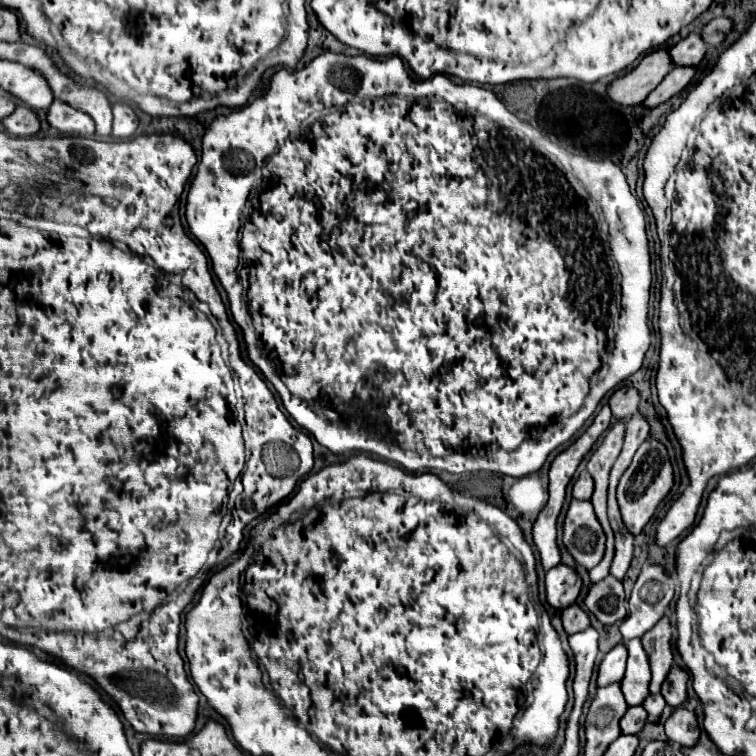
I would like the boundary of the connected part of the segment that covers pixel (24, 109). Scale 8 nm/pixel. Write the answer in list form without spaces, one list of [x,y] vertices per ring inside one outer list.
[[[16,106],[16,110],[6,116],[4,120],[4,126],[6,126],[6,132],[12,134],[12,136],[34,136],[40,132],[40,120],[36,116],[36,112],[30,108],[30,106]]]

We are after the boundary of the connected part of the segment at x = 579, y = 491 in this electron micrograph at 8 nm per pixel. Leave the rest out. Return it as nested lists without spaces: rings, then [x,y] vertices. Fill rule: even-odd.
[[[582,472],[572,488],[572,496],[578,500],[588,500],[592,498],[592,492],[594,492],[594,478],[588,472]]]

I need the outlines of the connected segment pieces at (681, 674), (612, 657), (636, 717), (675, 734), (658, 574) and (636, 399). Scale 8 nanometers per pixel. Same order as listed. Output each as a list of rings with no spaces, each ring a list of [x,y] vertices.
[[[672,666],[670,674],[666,676],[662,684],[662,696],[666,704],[670,706],[680,706],[686,700],[686,684],[688,684],[688,672],[680,666]]]
[[[624,642],[616,644],[600,662],[598,668],[598,686],[608,686],[612,682],[620,682],[624,676],[624,668],[626,668],[626,658],[628,658],[628,650],[624,646]]]
[[[640,706],[628,708],[628,712],[620,720],[622,734],[638,734],[644,728],[646,718],[648,718],[648,714],[644,712],[644,708],[640,708]]]
[[[676,708],[666,720],[666,736],[680,746],[694,746],[700,740],[696,712],[688,708]]]
[[[662,564],[644,566],[628,600],[628,616],[620,626],[624,640],[642,638],[666,614],[674,594],[676,582]]]
[[[628,386],[628,388],[618,388],[612,396],[610,396],[610,406],[612,406],[612,414],[618,420],[624,420],[632,414],[638,412],[640,406],[640,394],[636,388]]]

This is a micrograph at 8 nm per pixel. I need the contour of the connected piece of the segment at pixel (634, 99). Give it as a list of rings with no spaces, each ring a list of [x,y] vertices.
[[[658,48],[642,58],[642,62],[624,74],[622,78],[614,80],[608,86],[608,94],[612,100],[624,106],[642,104],[648,94],[664,80],[664,76],[674,68],[668,48]]]

